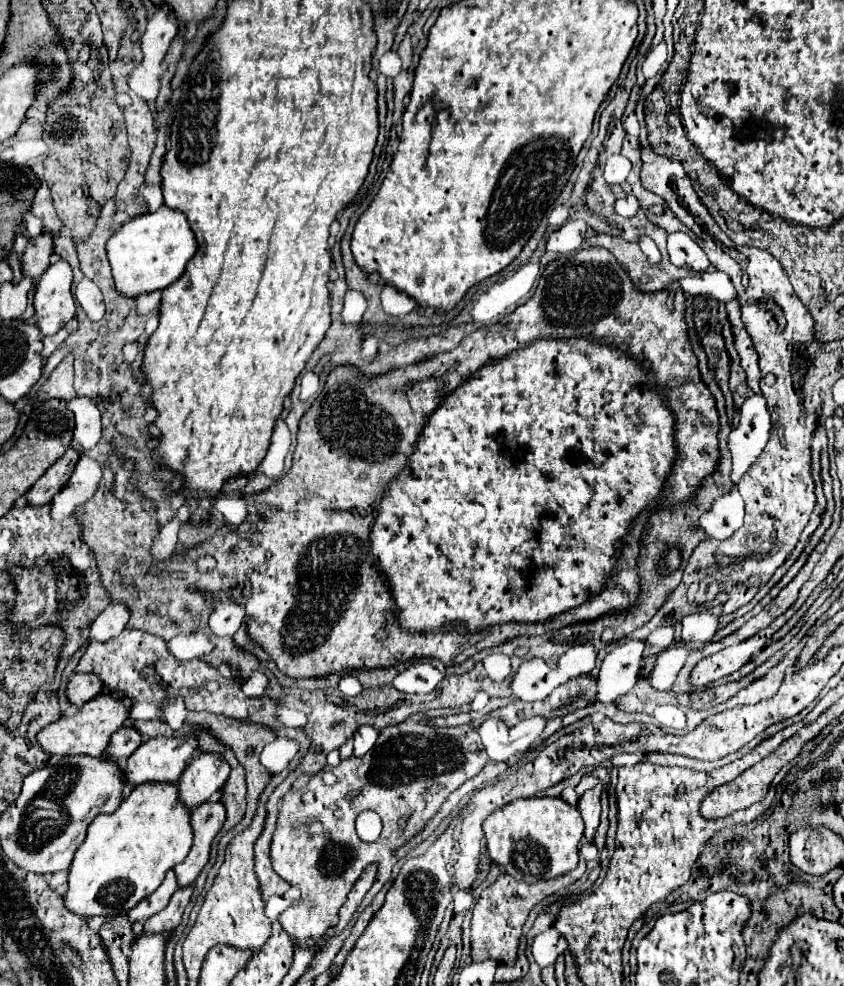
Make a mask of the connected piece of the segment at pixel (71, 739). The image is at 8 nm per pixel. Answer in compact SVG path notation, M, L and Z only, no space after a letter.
M100 695L98 699L92 699L84 703L74 715L60 717L58 721L44 727L36 739L44 753L48 755L88 755L88 757L100 757L104 749L108 747L110 735L118 731L128 717L128 705L122 699L114 699L112 695Z

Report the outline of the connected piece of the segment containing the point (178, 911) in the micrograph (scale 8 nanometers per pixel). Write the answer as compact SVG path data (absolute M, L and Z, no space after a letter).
M192 887L176 889L176 893L172 895L168 907L144 921L144 925L142 925L142 935L172 933L172 931L178 927L180 919L182 919L182 913L184 913L184 907L186 907L188 901L190 901L190 895L192 895Z

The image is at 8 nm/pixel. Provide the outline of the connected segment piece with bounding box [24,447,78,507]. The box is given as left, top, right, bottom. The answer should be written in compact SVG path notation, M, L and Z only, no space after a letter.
M70 447L32 487L30 491L24 495L28 507L42 507L46 503L52 501L52 497L64 489L64 485L68 483L72 469L78 461L78 453Z

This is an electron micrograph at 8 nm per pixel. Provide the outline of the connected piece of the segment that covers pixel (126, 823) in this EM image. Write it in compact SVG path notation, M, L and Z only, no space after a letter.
M144 783L140 787L134 787L112 815L98 815L90 823L86 839L76 849L68 871L68 891L64 893L66 909L86 919L92 919L96 915L112 919L116 915L128 913L144 897L158 889L168 869L182 863L182 859L188 855L188 849L192 847L192 837L190 811L180 803L176 783Z

